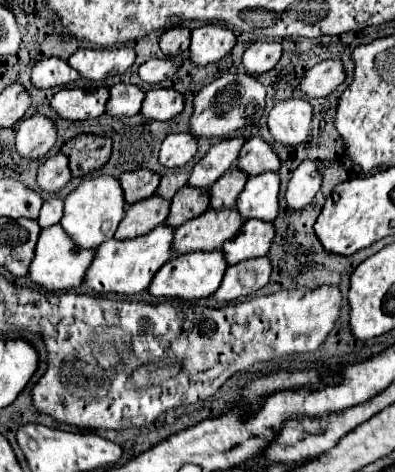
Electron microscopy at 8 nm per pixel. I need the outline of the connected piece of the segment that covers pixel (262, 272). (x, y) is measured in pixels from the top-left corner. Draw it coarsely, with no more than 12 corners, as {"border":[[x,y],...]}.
{"border":[[268,256],[226,270],[214,298],[230,302],[268,284]]}

